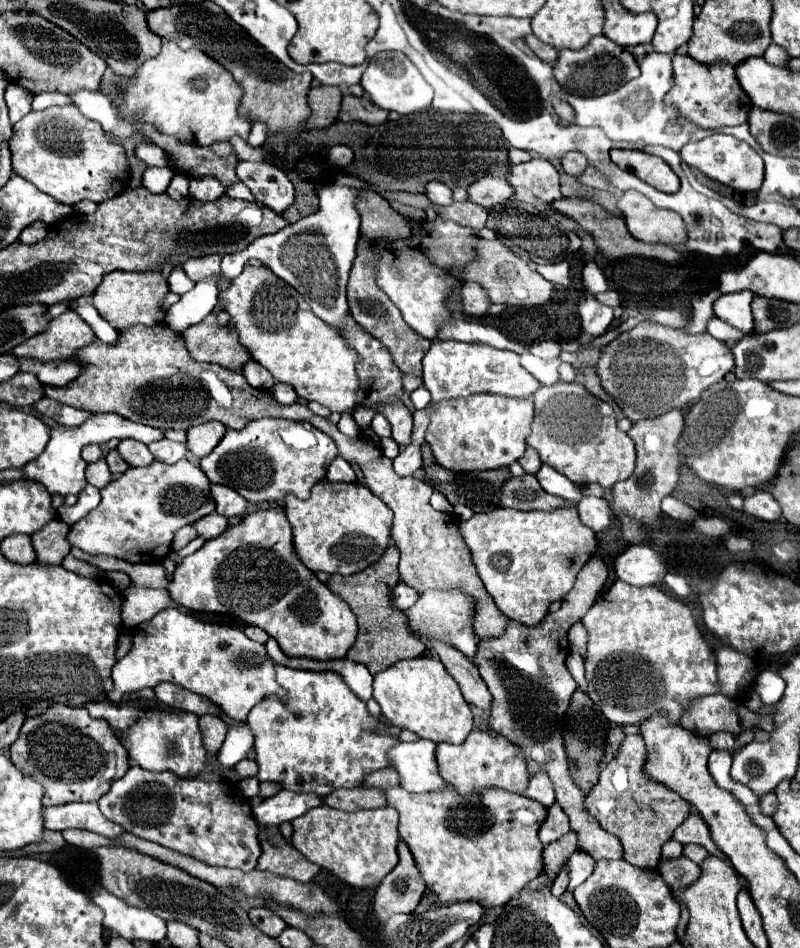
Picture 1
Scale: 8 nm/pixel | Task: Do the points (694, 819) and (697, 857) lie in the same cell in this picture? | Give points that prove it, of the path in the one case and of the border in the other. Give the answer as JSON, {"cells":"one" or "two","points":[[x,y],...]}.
{"cells":"two","points":[[683,845],[699,844],[699,846],[703,846],[703,848],[706,848],[707,852],[710,855]]}

